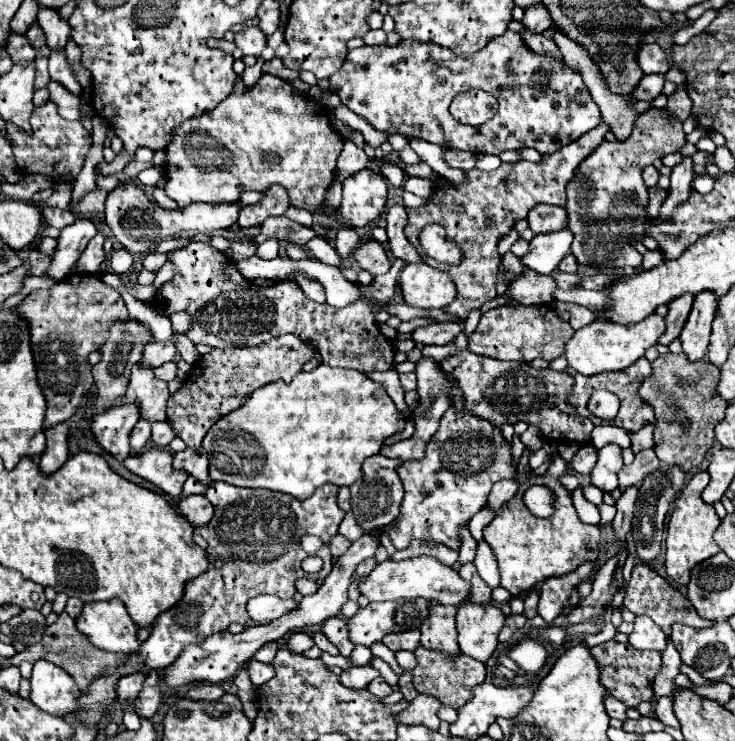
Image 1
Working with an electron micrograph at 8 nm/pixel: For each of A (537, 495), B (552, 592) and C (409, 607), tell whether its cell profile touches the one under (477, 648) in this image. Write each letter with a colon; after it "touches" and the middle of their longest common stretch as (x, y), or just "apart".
A: apart
B: apart
C: apart

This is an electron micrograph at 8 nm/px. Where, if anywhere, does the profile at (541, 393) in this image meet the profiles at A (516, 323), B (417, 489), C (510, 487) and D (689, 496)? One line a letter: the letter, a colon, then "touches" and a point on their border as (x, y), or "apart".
A: touches (497, 358)
B: touches (464, 405)
C: apart
D: apart

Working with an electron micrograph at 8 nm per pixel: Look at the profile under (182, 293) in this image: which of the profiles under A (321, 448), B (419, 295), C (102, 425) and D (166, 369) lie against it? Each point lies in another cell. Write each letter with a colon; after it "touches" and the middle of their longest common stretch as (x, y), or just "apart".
A: touches (343, 367)
B: touches (399, 274)
C: apart
D: apart

